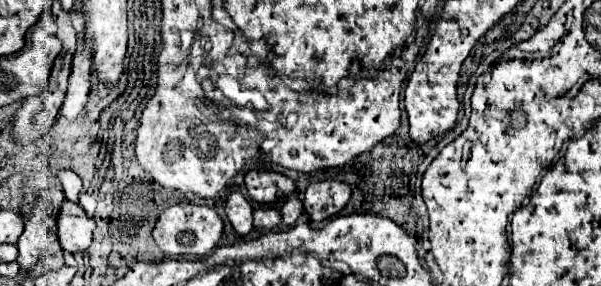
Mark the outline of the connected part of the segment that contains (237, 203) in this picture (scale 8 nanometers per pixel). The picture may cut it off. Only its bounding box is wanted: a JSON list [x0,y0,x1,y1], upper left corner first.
[225,192,253,236]

